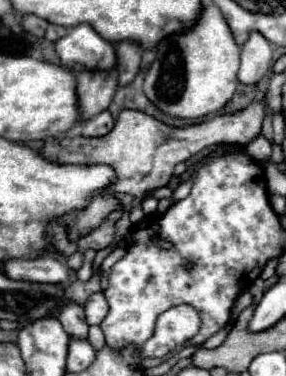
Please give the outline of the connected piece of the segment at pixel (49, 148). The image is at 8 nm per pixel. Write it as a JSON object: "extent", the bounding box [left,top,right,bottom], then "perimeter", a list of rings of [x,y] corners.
{"extent":[43,104,265,200],"perimeter":[[[251,104],[235,116],[215,116],[209,122],[193,124],[189,128],[169,128],[163,122],[147,116],[139,110],[121,110],[115,120],[115,126],[109,134],[99,138],[51,138],[43,146],[43,156],[51,162],[59,164],[109,164],[115,168],[119,182],[111,186],[115,194],[129,194],[135,200],[143,200],[149,192],[167,186],[173,168],[179,162],[187,162],[191,156],[201,152],[203,148],[215,144],[247,144],[261,134],[261,122],[265,118],[263,104]]]}

